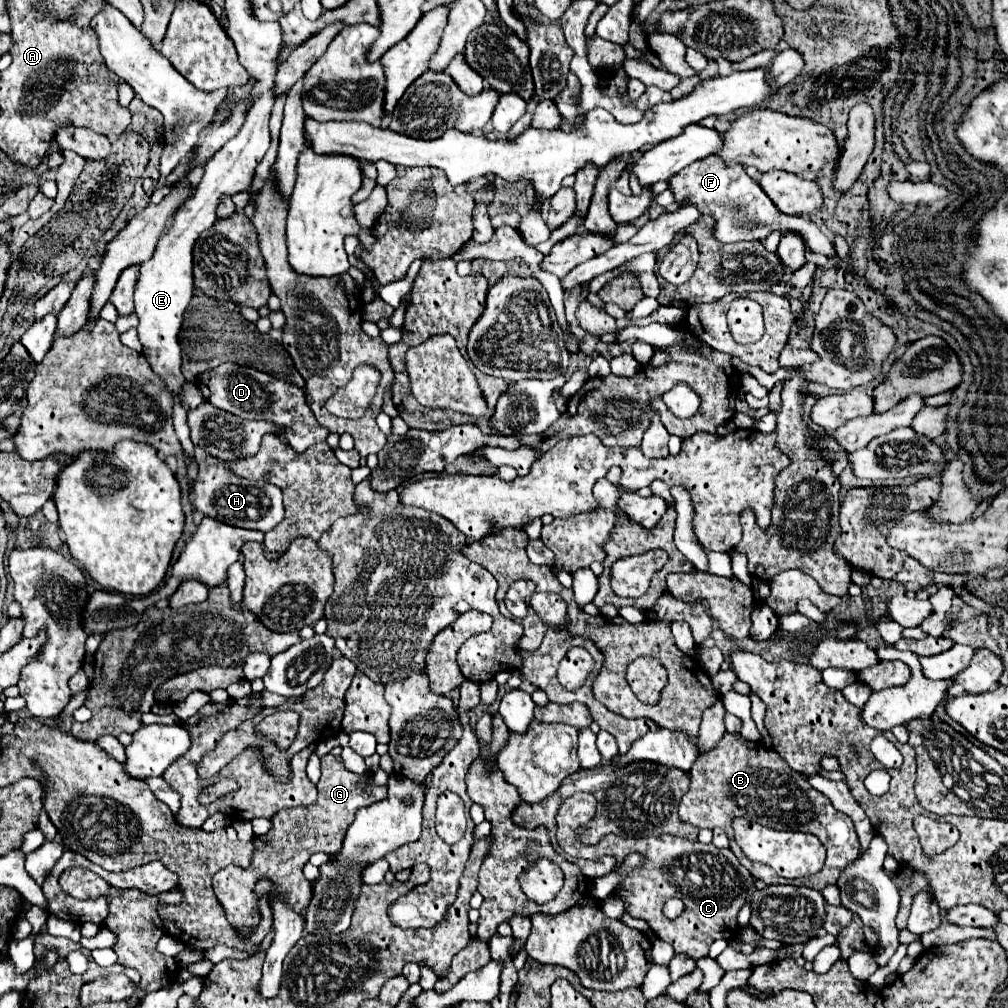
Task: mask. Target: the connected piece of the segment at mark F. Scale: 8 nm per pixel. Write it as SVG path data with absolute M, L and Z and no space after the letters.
M708 155L684 167L678 175L674 175L670 179L670 189L674 191L676 201L682 201L688 197L692 205L698 205L702 207L704 213L714 215L714 221L716 221L714 233L716 233L716 239L720 239L722 243L766 239L772 229L780 229L782 233L802 231L802 235L806 235L806 245L812 253L822 253L830 259L838 257L834 251L832 239L816 223L804 221L802 217L790 217L780 213L774 201L764 193L760 183L752 179L746 173L746 167L740 163L726 165L718 155Z

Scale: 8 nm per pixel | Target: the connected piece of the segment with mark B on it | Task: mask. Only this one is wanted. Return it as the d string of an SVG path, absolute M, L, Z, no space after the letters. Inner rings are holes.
M726 733L720 743L698 757L698 763L690 769L690 789L680 801L680 819L698 829L724 829L730 837L730 849L738 857L738 861L760 881L766 885L806 885L812 889L824 889L830 883L836 883L842 871L860 857L860 843L852 825L852 819L834 809L834 805L820 791L812 789L804 775L790 769L788 763L770 747L762 743L746 743L740 733ZM734 817L754 819L762 825L782 827L788 831L806 831L816 835L826 851L826 865L822 871L810 877L800 879L784 879L772 867L760 865L744 857L740 847L734 841L732 825L724 821L732 821Z

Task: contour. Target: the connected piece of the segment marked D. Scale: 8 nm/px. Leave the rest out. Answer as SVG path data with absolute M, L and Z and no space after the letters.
M222 363L210 371L200 373L196 377L196 385L214 407L230 411L242 419L264 419L274 423L280 429L280 437L286 439L286 443L290 443L296 453L304 453L308 447L326 441L330 433L324 427L318 427L318 421L314 419L314 413L310 411L302 389L264 375L258 369L236 363Z

